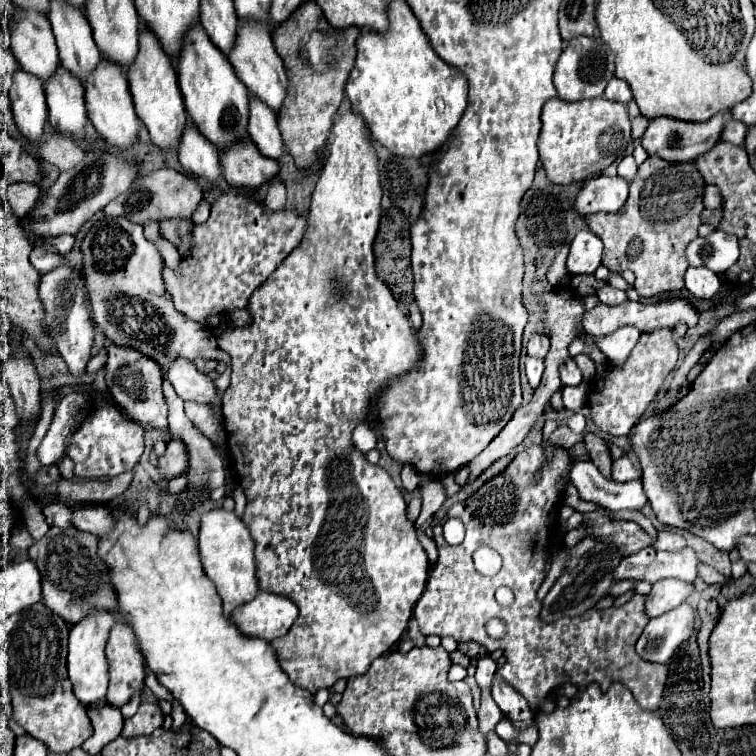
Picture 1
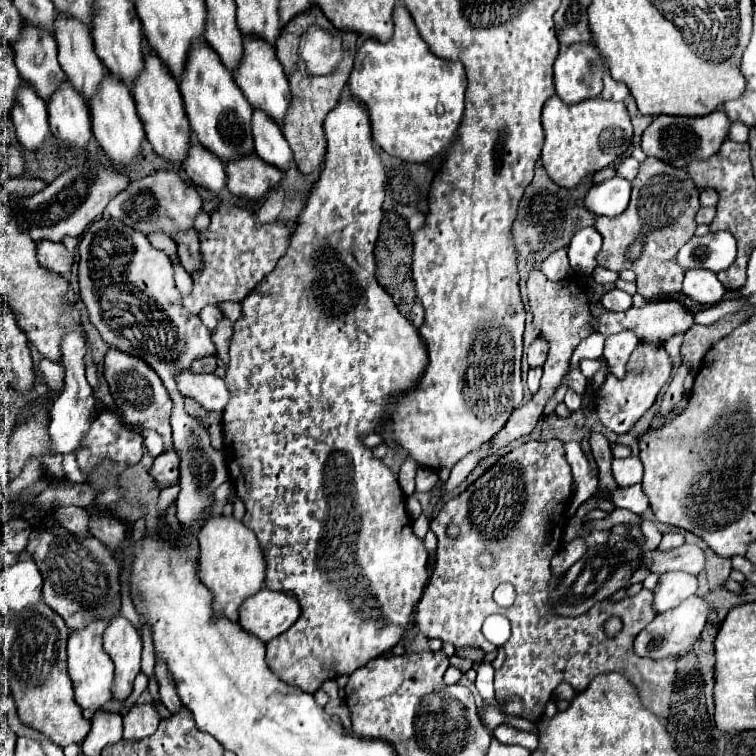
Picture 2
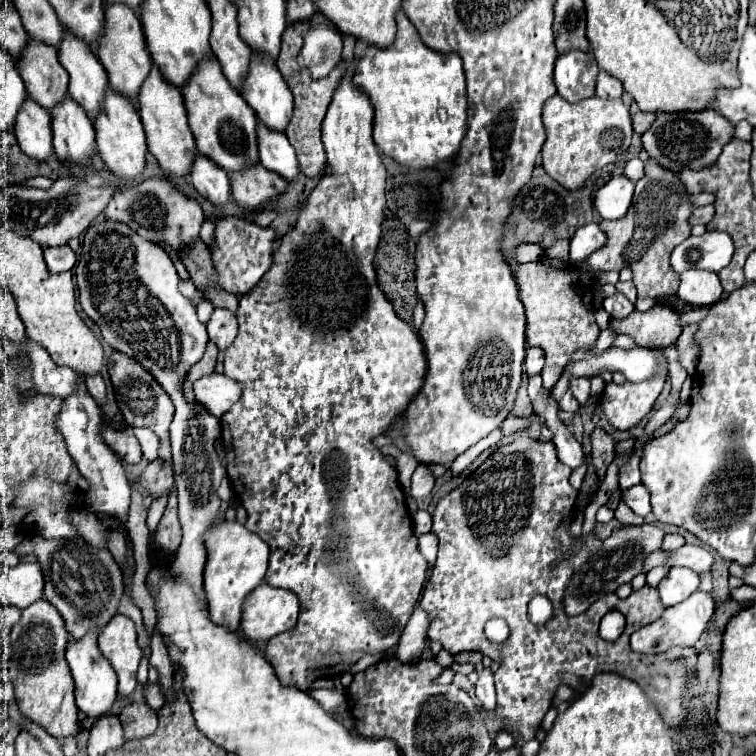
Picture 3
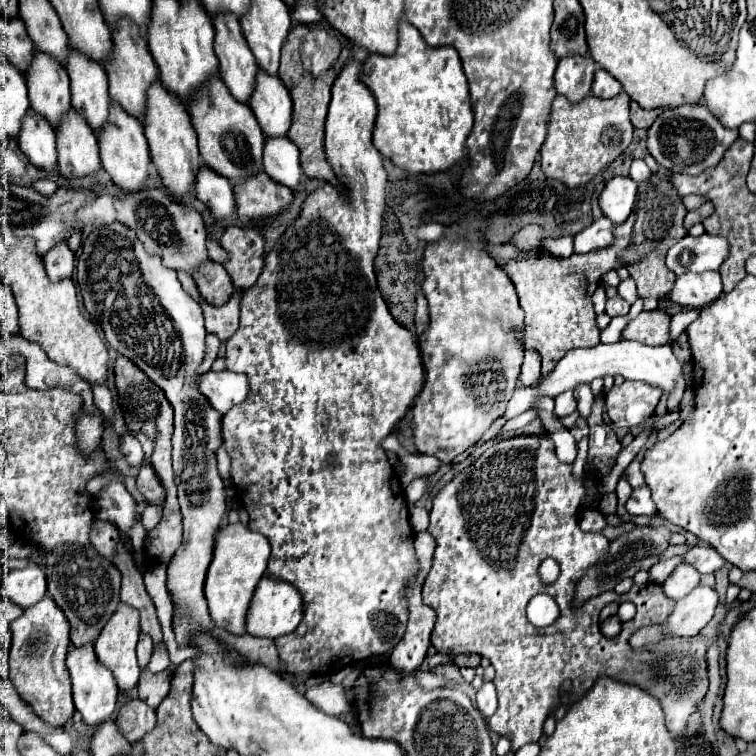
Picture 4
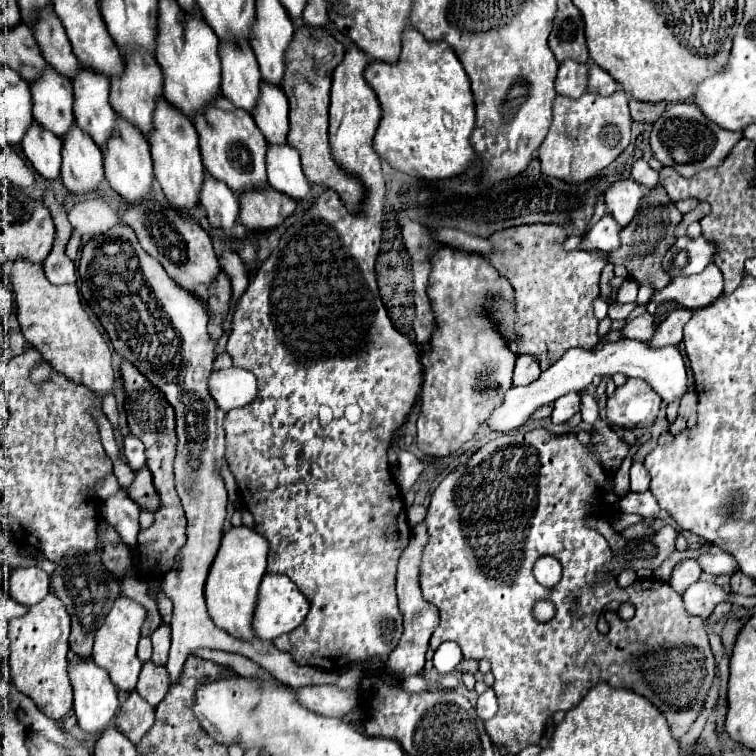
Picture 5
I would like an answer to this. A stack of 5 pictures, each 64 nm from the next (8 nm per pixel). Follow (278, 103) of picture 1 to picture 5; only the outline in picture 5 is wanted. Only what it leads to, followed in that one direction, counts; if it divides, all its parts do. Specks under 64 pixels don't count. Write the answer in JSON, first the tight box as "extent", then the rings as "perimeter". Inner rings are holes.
{"extent":[252,82,288,146],"perimeter":[[[262,82],[260,102],[252,112],[256,126],[270,146],[284,146],[288,134],[288,100],[282,88]]]}

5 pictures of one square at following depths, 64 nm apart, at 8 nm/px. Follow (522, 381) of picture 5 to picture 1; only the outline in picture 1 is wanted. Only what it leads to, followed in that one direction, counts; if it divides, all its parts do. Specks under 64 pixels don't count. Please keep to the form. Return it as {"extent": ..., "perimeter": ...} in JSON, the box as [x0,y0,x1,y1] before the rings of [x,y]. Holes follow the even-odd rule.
{"extent":[528,334,550,358],"perimeter":[[[534,334],[528,342],[528,356],[530,358],[546,358],[548,354],[548,348],[550,348],[550,340],[546,334]]]}

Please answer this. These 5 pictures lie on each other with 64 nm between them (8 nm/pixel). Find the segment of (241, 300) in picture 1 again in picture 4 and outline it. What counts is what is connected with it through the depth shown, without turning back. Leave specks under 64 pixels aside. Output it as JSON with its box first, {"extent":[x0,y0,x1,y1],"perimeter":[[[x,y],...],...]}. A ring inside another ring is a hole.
{"extent":[222,226,264,288],"perimeter":[[[230,226],[224,230],[222,248],[230,252],[230,262],[224,266],[232,276],[234,286],[250,288],[264,266],[264,238],[254,228]]]}

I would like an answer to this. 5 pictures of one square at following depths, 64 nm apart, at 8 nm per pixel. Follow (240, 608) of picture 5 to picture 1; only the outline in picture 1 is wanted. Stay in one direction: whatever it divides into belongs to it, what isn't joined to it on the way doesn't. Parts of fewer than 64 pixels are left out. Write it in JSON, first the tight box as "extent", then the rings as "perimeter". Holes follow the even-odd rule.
{"extent":[198,510,260,616],"perimeter":[[[212,510],[202,518],[198,542],[200,542],[198,548],[200,548],[200,562],[204,568],[204,574],[214,582],[218,596],[222,598],[224,614],[230,616],[234,608],[250,602],[260,590],[260,584],[256,578],[256,558],[254,558],[252,536],[248,534],[248,528],[234,512]]]}

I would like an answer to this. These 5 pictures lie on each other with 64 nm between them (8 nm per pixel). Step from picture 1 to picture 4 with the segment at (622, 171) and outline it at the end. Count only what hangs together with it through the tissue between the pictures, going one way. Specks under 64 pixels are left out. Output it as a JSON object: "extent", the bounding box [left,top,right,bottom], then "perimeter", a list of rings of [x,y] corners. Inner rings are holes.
{"extent":[630,160,652,182],"perimeter":[[[634,160],[630,166],[630,178],[634,182],[648,182],[648,178],[652,178],[652,170],[646,166],[644,160]]]}

